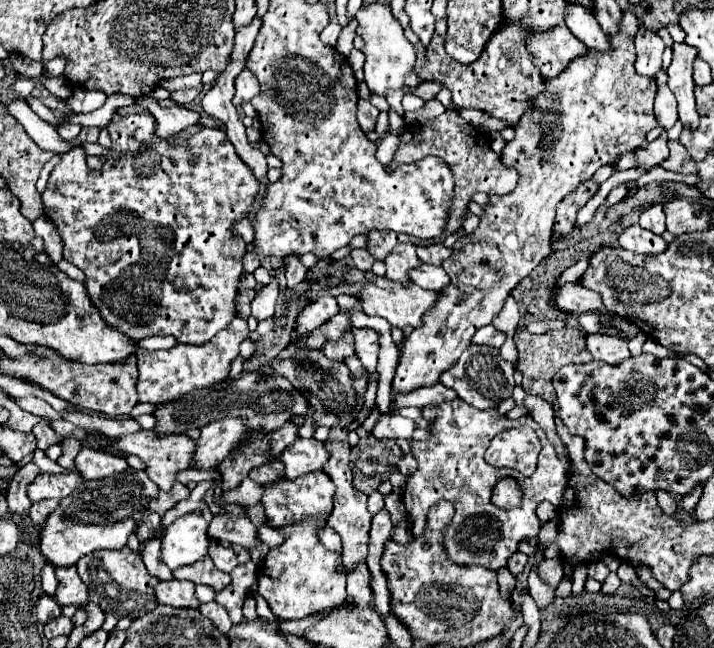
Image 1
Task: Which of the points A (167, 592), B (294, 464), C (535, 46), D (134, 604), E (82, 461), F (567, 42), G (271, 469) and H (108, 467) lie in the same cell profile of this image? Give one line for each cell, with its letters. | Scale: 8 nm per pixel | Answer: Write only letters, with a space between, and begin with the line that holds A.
A
B
C F
D
E H
G

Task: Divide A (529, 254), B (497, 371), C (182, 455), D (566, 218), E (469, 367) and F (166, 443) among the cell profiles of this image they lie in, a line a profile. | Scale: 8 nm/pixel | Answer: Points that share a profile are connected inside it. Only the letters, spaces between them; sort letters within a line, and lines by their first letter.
A
B E
C F
D

